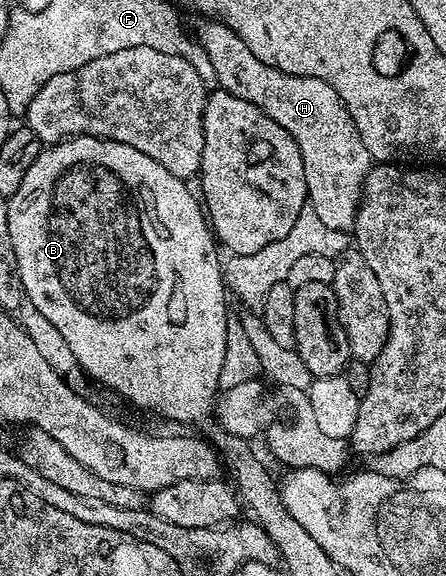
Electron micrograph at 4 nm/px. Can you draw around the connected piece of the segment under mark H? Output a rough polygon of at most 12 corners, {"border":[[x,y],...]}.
{"border":[[226,25],[199,40],[217,85],[303,155],[308,208],[352,230],[371,158],[335,87],[255,59]]}

